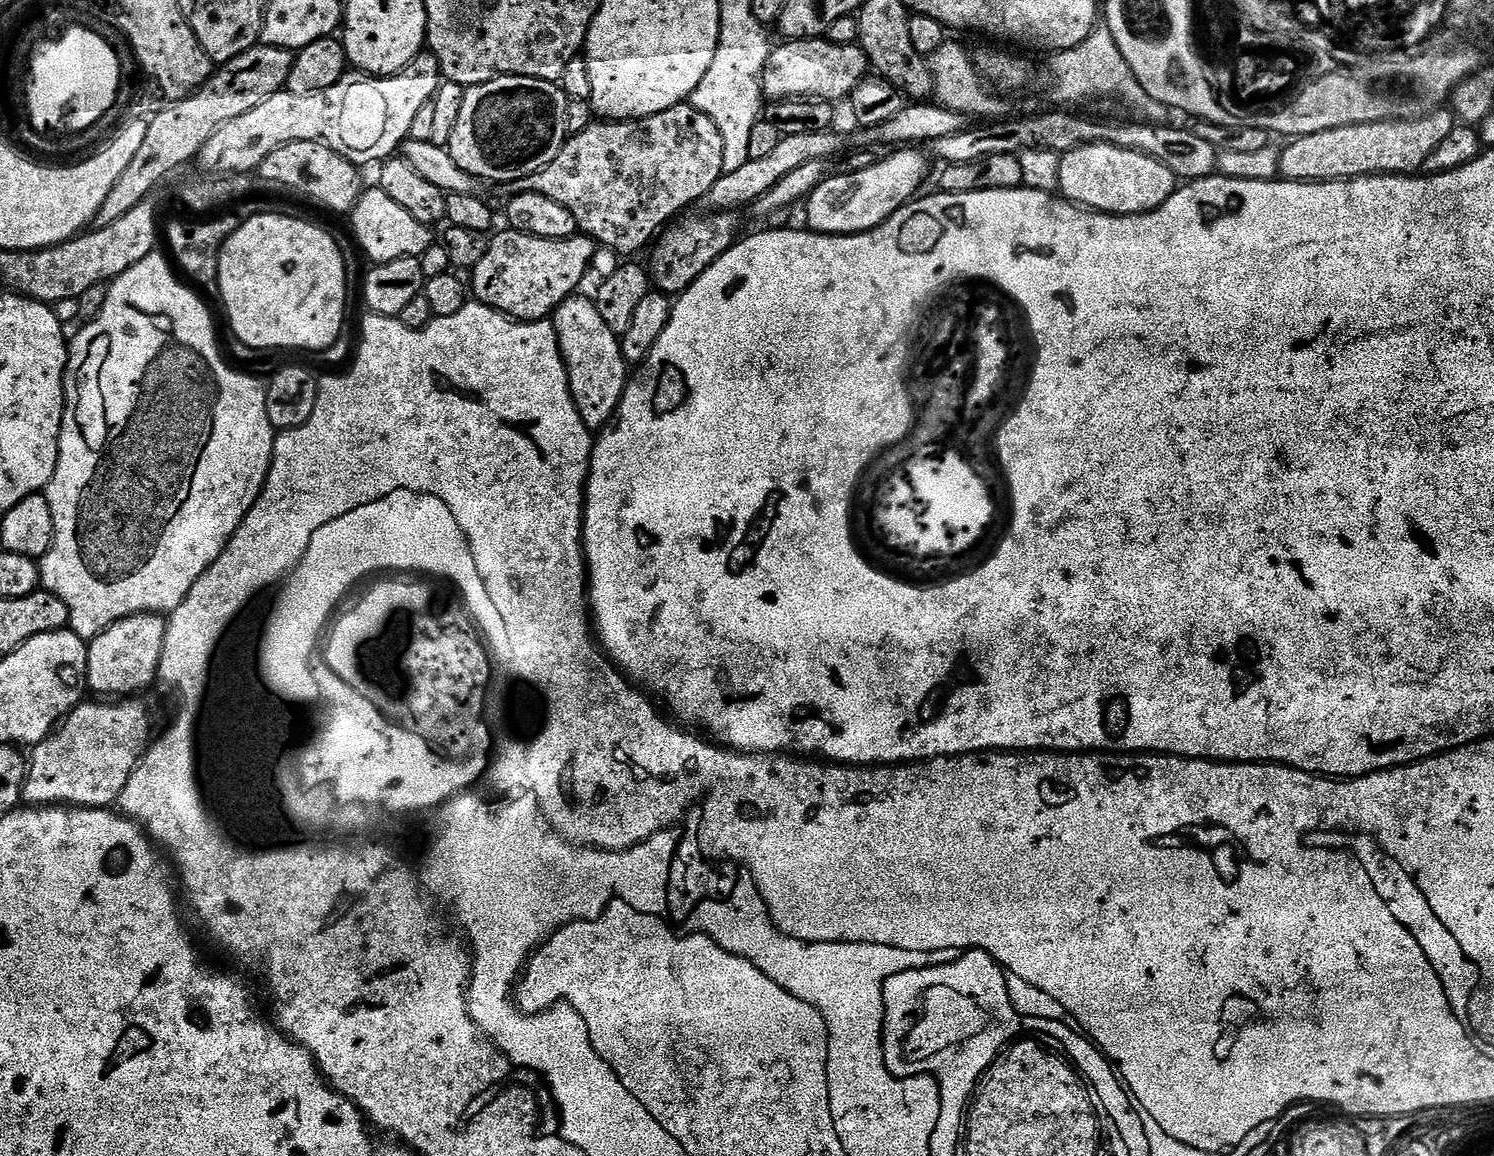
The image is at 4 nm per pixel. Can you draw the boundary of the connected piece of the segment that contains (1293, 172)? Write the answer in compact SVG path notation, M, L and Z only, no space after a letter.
M1439 110L1420 120L1382 120L1373 124L1344 125L1318 134L1297 136L1283 145L1280 176L1303 184L1323 180L1353 180L1359 176L1403 176L1423 169L1426 158L1458 127L1451 111Z

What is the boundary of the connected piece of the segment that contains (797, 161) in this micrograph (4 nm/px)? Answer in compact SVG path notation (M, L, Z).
M836 130L818 134L781 136L778 147L767 158L748 160L746 166L741 166L739 170L733 172L725 172L723 176L720 176L718 182L714 182L714 186L710 186L710 190L703 198L702 208L705 208L703 211L715 214L717 212L735 213L736 208L747 209L758 198L762 198L762 194L766 194L766 190L770 190L770 186L778 186L778 182L782 182L782 178L786 178L786 174L798 170L798 166L806 166L806 162L832 160L836 158L836 155L839 157L841 154L847 153L849 151L847 148L847 138L839 136Z

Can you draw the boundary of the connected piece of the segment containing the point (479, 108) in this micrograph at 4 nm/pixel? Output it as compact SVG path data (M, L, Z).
M500 76L485 84L473 84L464 93L462 110L458 122L454 122L454 134L450 134L447 150L477 181L493 180L507 186L516 180L541 172L562 150L569 138L568 134L568 95L559 83L539 80L529 76Z

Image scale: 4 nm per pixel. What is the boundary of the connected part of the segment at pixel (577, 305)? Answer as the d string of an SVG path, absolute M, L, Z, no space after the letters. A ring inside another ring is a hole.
M573 294L563 300L554 313L556 337L578 414L589 430L600 430L619 413L624 387L630 379L630 365L623 358L621 341L606 326L602 314L598 314L595 299L588 300L581 294Z

